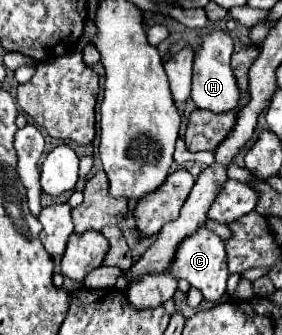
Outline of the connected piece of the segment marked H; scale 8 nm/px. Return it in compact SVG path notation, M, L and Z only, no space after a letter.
M211 31L203 37L201 49L195 53L193 63L193 83L191 83L191 99L199 109L209 109L213 113L227 113L237 109L241 89L231 71L229 59L233 53L233 39L225 31Z

